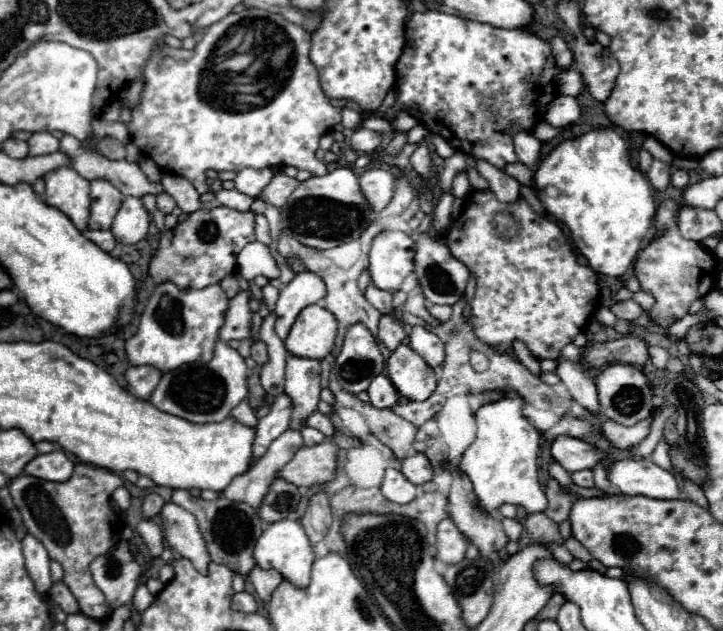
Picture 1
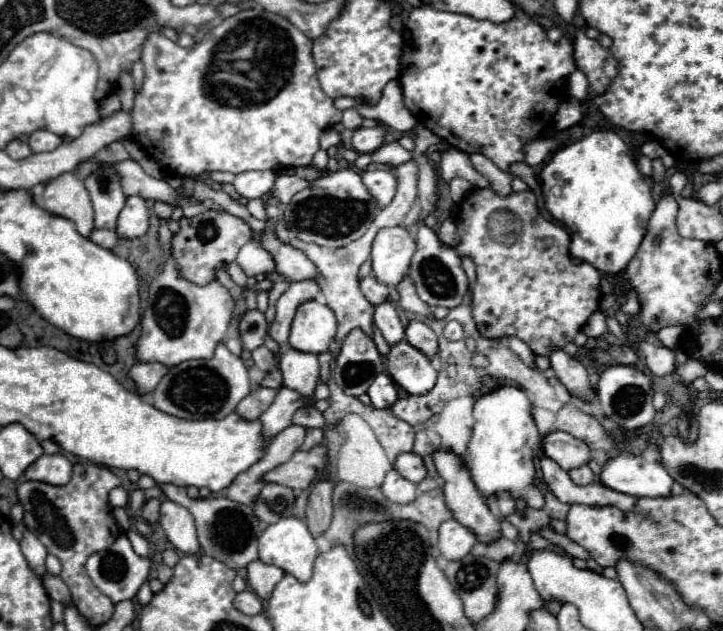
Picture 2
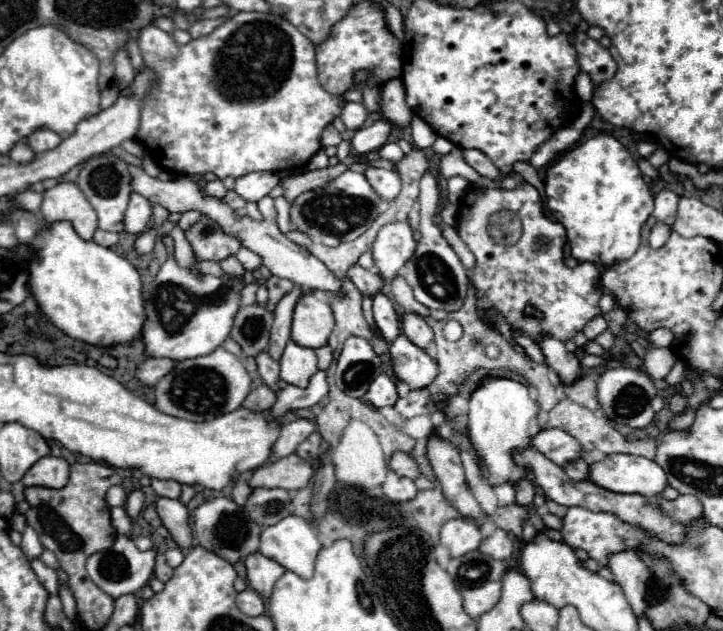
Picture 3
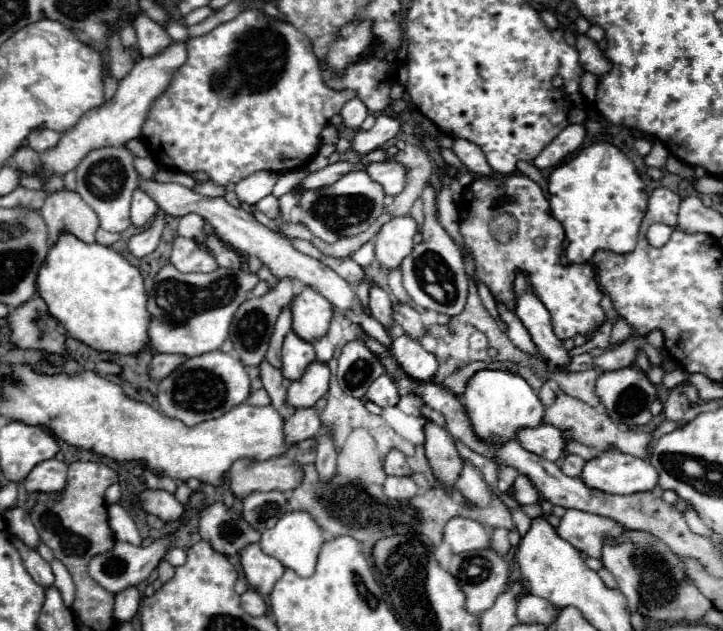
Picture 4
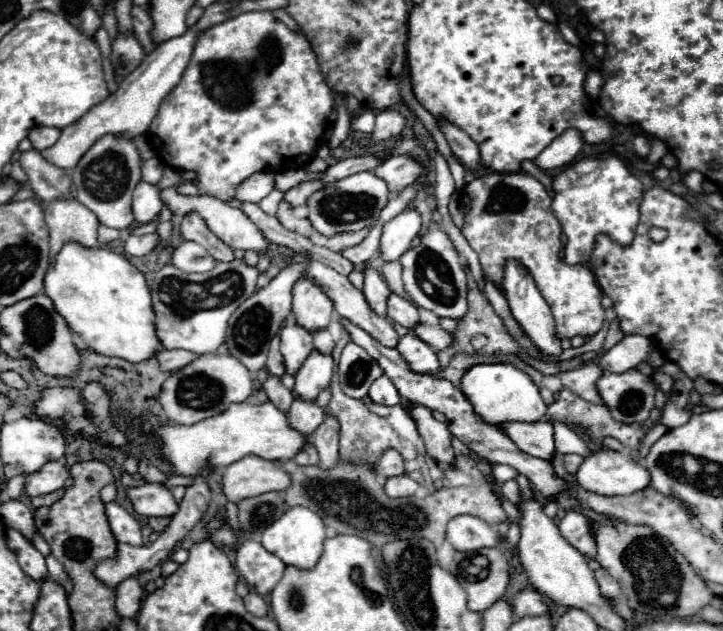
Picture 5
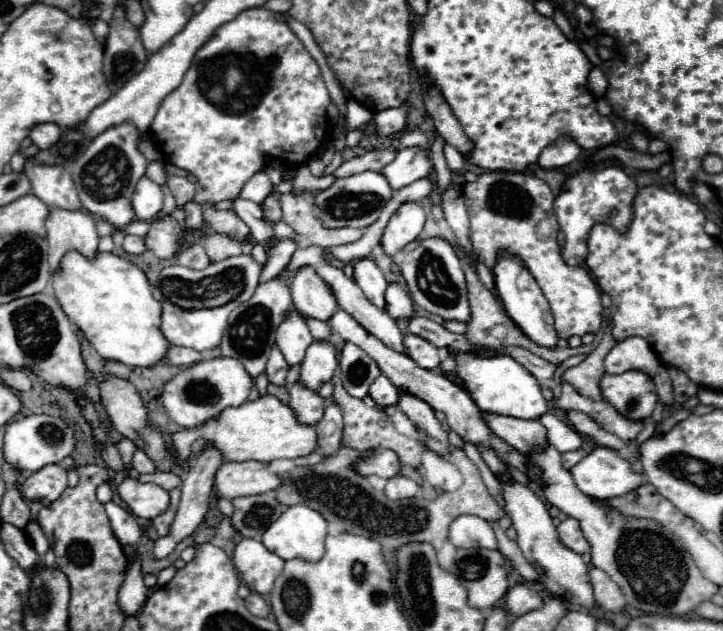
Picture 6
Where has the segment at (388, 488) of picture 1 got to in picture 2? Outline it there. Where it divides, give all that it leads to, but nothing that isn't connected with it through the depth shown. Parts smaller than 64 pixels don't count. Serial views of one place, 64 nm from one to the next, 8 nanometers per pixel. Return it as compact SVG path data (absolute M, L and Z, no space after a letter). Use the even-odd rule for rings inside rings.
M390 470L386 474L386 480L382 482L382 492L388 500L392 500L396 504L408 504L416 498L418 488L414 482L402 478L396 470Z

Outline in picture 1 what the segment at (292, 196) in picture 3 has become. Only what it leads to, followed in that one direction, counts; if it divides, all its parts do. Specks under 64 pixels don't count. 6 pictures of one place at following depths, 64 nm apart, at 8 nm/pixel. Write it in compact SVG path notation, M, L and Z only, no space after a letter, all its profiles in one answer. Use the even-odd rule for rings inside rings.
M276 172L276 176L272 178L272 182L270 182L270 184L264 188L264 192L260 194L260 198L262 198L264 202L270 202L270 204L282 208L282 206L286 204L288 196L294 192L296 184L300 184L296 178L290 178L290 176L286 176L286 174L282 174L282 172Z

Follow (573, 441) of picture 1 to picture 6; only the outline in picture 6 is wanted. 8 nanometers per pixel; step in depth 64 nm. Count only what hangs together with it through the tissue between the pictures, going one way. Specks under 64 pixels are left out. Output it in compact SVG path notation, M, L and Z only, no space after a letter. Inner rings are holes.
M482 412L482 420L500 440L504 440L522 454L542 450L548 444L546 428L538 420L520 420L492 412Z

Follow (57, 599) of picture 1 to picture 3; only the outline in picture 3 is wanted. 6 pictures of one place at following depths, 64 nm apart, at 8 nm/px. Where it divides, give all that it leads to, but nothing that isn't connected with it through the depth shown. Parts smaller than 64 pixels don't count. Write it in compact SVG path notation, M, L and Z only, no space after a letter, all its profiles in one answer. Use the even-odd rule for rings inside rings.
M40 558L30 560L30 568L34 570L36 578L40 580L40 584L50 592L50 594L58 594L58 576L54 568L48 568Z

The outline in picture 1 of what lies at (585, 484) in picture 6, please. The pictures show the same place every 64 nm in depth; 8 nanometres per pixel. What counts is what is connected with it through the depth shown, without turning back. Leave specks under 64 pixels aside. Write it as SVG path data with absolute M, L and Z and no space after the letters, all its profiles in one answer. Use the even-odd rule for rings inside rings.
M648 458L616 460L608 470L608 480L626 496L648 496L660 500L680 498L674 474Z

